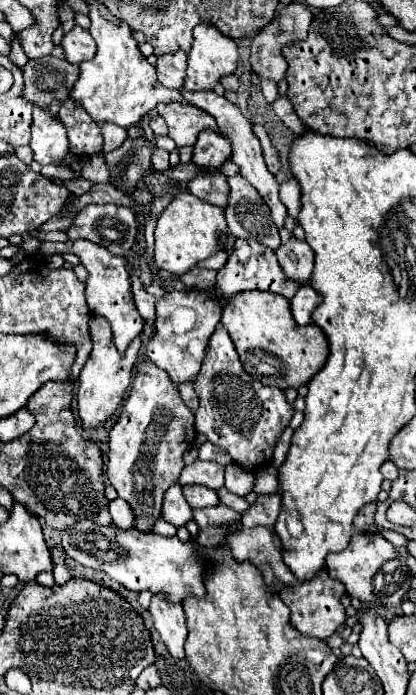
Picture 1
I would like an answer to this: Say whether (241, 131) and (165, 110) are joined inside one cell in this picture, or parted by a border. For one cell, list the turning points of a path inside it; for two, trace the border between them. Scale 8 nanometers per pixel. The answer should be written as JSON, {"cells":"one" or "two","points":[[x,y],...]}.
{"cells":"two","points":[[186,103],[194,104],[195,106],[198,106],[199,108],[206,110],[210,115],[213,115],[214,119],[217,121],[219,131]]}

